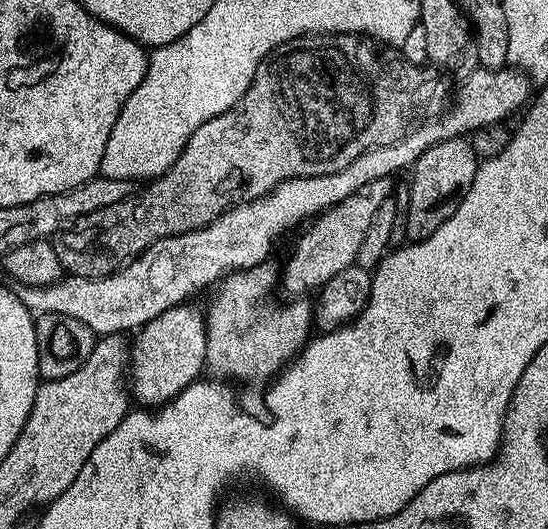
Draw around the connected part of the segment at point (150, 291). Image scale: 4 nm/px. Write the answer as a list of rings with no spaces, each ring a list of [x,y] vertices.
[[[478,66],[467,76],[458,95],[455,98],[453,95],[449,108],[415,125],[400,140],[387,146],[365,150],[360,156],[356,156],[356,160],[352,160],[352,164],[348,164],[348,168],[320,176],[289,178],[263,198],[252,198],[231,206],[215,222],[201,226],[199,230],[189,230],[186,234],[170,234],[167,238],[156,240],[156,244],[148,247],[143,254],[129,259],[120,272],[106,274],[102,278],[63,276],[57,282],[22,286],[22,303],[35,316],[72,316],[72,320],[88,324],[95,336],[122,334],[126,330],[137,331],[156,320],[160,312],[168,312],[168,308],[183,305],[189,299],[186,298],[189,294],[194,294],[205,286],[213,287],[219,279],[233,271],[246,270],[265,263],[270,245],[285,230],[292,226],[301,227],[307,220],[317,218],[322,211],[331,210],[348,196],[357,194],[364,184],[370,184],[372,180],[390,178],[397,170],[409,171],[414,161],[428,148],[432,148],[432,144],[469,136],[481,126],[505,123],[509,114],[517,115],[531,98],[532,83],[523,70],[489,70]]]

